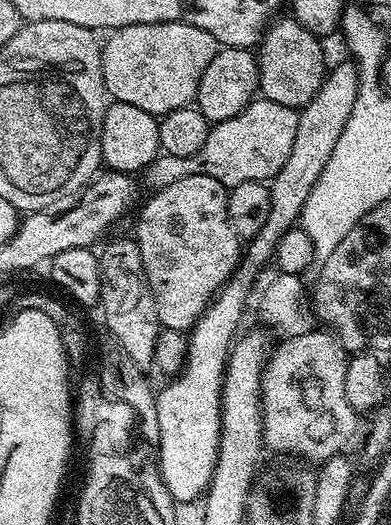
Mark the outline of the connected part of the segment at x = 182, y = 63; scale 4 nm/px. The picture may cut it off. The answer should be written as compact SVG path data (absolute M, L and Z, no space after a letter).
M169 22L168 24L134 24L133 26L125 26L124 28L116 28L110 33L111 36L102 45L103 54L103 90L104 93L114 103L128 104L129 106L138 106L140 110L145 110L145 114L162 118L165 114L169 114L173 110L181 110L182 108L195 104L195 95L199 89L201 82L201 74L205 74L205 66L209 66L209 62L213 62L213 58L220 50L220 44L215 41L213 34L209 34L205 30L201 30L194 22Z

